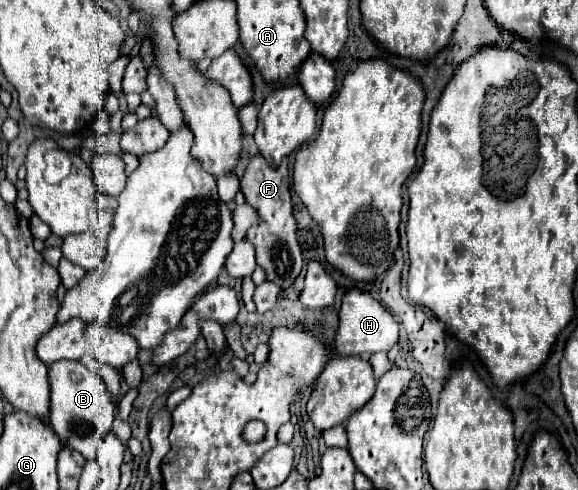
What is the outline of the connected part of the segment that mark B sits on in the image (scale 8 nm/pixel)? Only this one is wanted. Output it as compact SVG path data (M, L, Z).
M59 361L49 367L49 385L51 385L49 425L59 435L65 447L79 451L85 459L95 459L101 439L97 427L111 427L115 417L115 405L103 379L91 373L81 361Z

